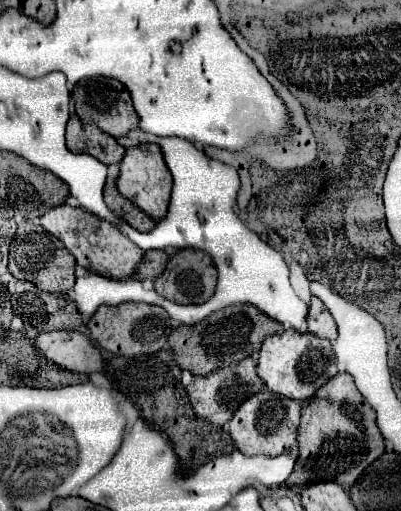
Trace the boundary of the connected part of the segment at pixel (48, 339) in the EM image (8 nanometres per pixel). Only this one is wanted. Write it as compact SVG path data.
M59 330L59 332L41 332L35 338L35 348L43 352L53 364L77 372L93 374L103 372L103 356L91 344L91 340L77 330Z

